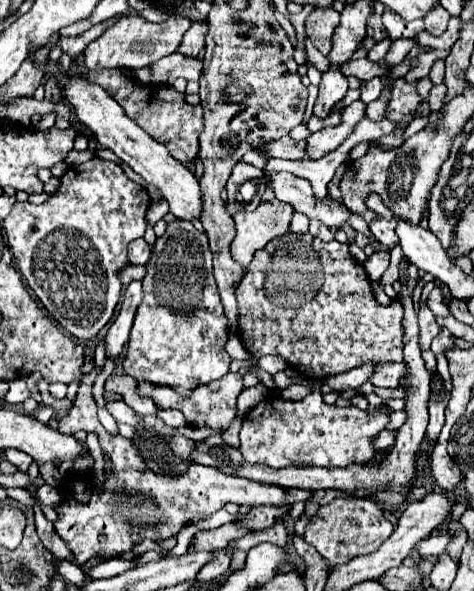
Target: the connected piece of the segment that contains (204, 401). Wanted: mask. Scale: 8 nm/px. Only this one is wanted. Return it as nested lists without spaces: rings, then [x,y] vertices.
[[[227,373],[221,379],[215,379],[211,383],[199,385],[189,397],[177,395],[171,387],[163,387],[163,385],[153,385],[147,381],[137,381],[137,393],[143,397],[151,397],[155,401],[157,407],[161,409],[179,409],[187,423],[193,427],[209,427],[209,429],[217,429],[217,431],[227,431],[229,423],[235,419],[235,411],[237,411],[237,397],[243,391],[243,379],[239,373]]]

